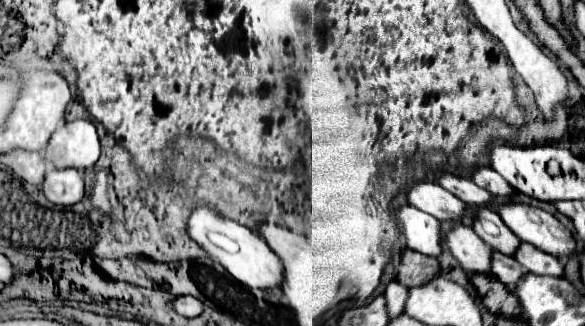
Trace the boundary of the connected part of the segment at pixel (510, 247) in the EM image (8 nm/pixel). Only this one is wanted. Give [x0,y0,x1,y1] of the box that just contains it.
[474,207,520,255]

